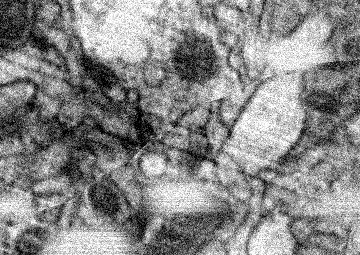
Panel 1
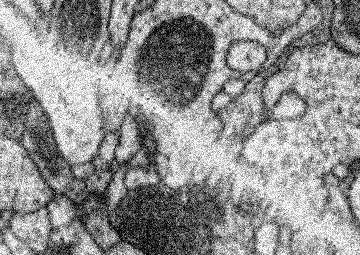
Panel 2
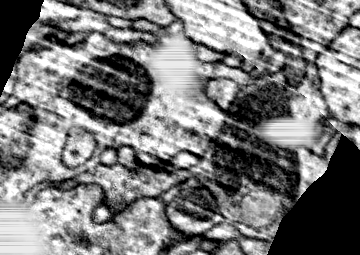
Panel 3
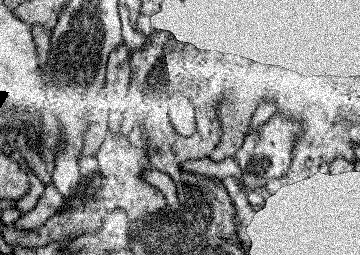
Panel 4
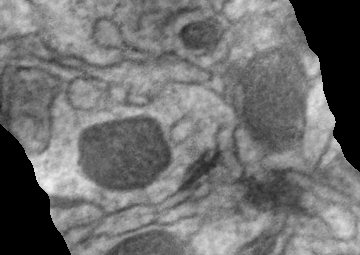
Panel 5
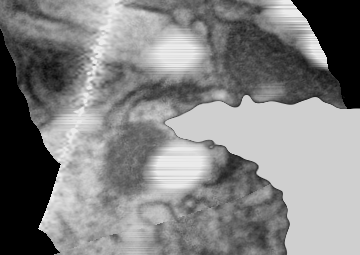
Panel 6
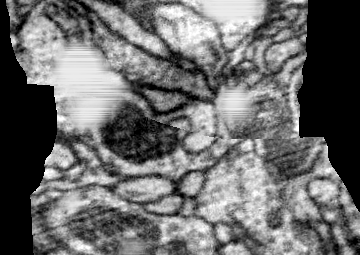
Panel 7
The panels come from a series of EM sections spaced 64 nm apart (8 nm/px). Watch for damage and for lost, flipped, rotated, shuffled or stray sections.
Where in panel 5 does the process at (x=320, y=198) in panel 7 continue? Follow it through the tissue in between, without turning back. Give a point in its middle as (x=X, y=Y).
(x=314, y=141)

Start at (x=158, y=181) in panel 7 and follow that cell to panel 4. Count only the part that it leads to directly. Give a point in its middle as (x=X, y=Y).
(x=118, y=77)

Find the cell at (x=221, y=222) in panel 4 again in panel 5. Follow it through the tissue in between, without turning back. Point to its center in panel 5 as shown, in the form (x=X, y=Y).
(x=266, y=83)

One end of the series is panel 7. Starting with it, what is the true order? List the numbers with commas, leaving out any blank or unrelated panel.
7, 4, 5, 2, 3, 6, 1

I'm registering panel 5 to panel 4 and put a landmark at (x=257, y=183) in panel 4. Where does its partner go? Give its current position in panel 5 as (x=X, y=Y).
(x=208, y=29)

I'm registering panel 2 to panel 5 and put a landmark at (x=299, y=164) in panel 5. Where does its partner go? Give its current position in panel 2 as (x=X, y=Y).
(x=98, y=218)

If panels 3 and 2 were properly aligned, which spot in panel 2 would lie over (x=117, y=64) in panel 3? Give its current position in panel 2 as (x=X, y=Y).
(x=149, y=54)

